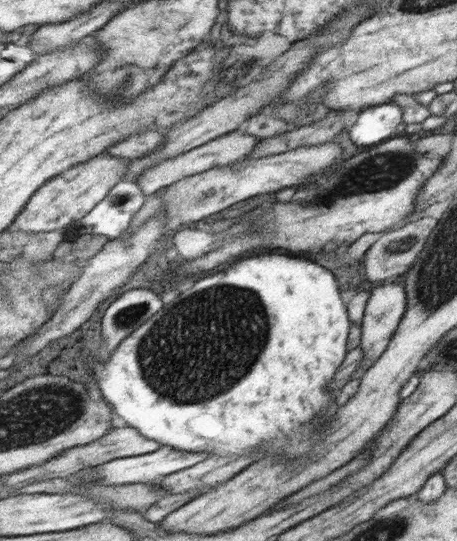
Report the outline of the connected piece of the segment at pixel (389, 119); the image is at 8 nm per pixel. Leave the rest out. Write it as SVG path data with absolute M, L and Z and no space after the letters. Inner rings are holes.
M393 102L359 110L355 123L346 132L355 145L379 145L391 137L401 123L401 108Z

